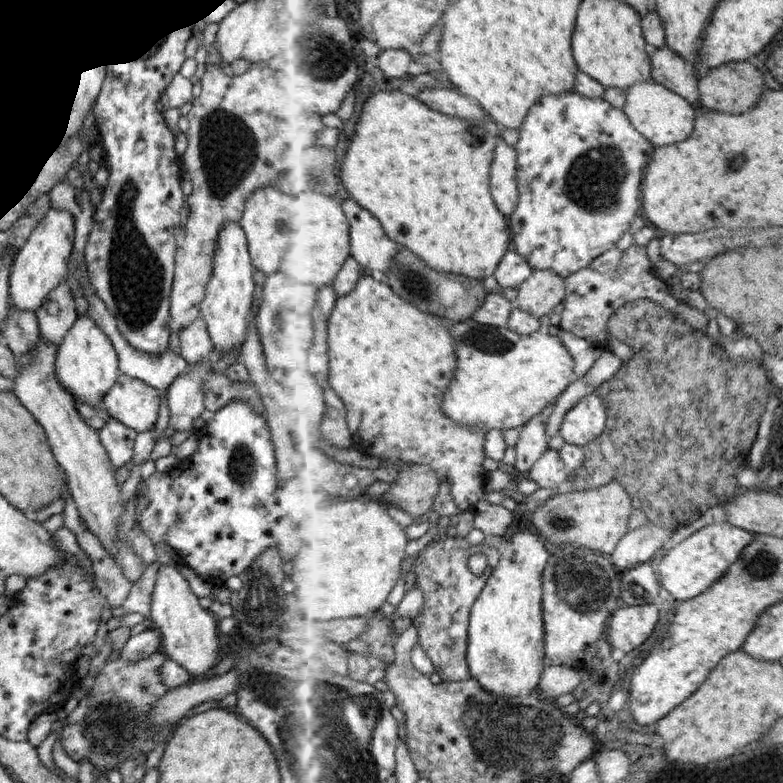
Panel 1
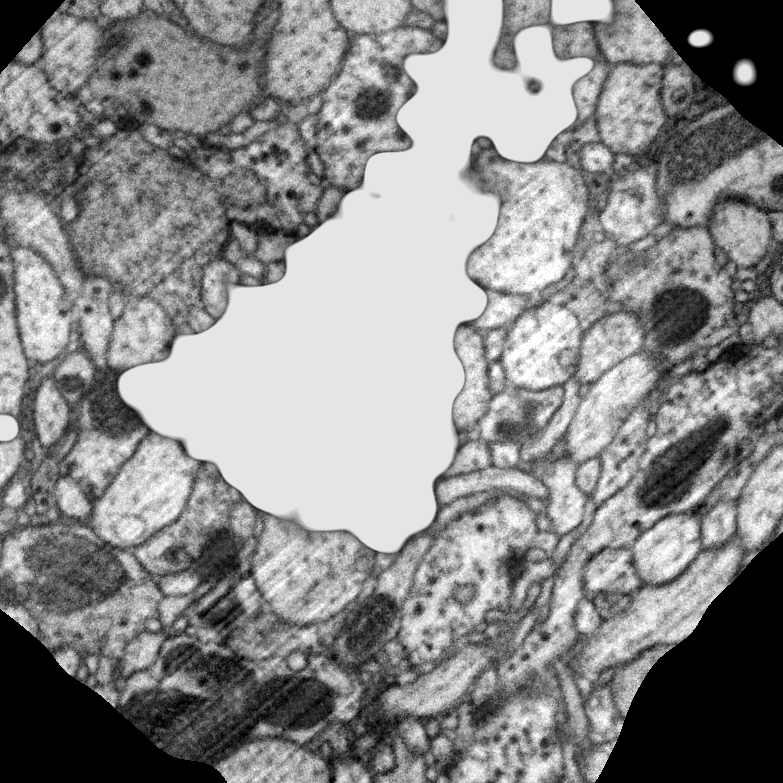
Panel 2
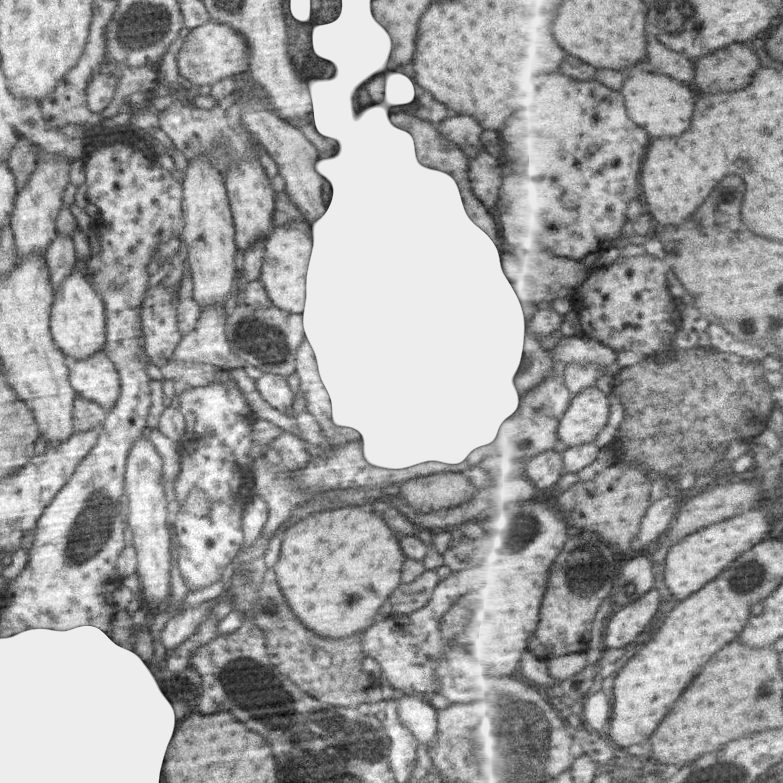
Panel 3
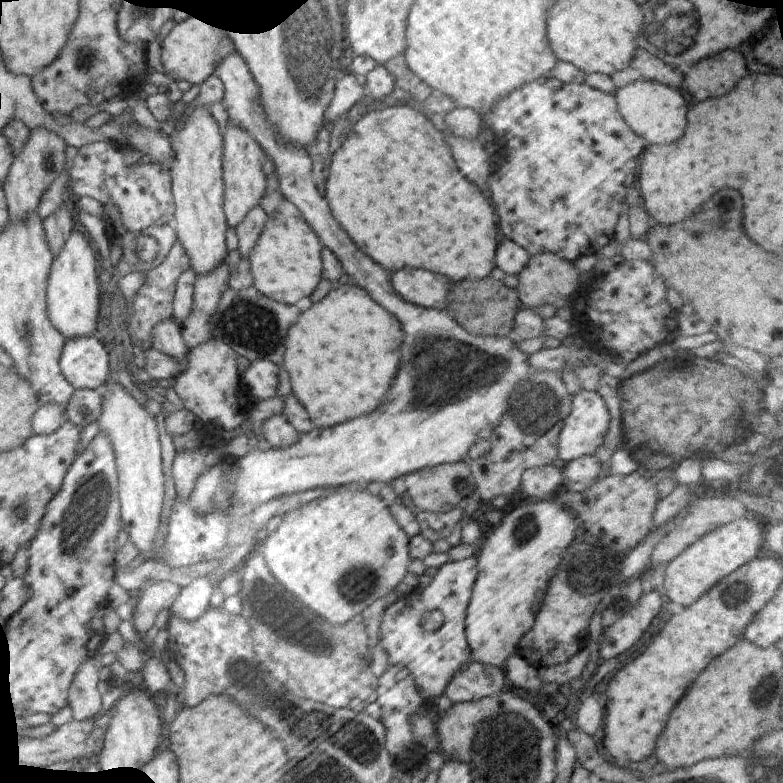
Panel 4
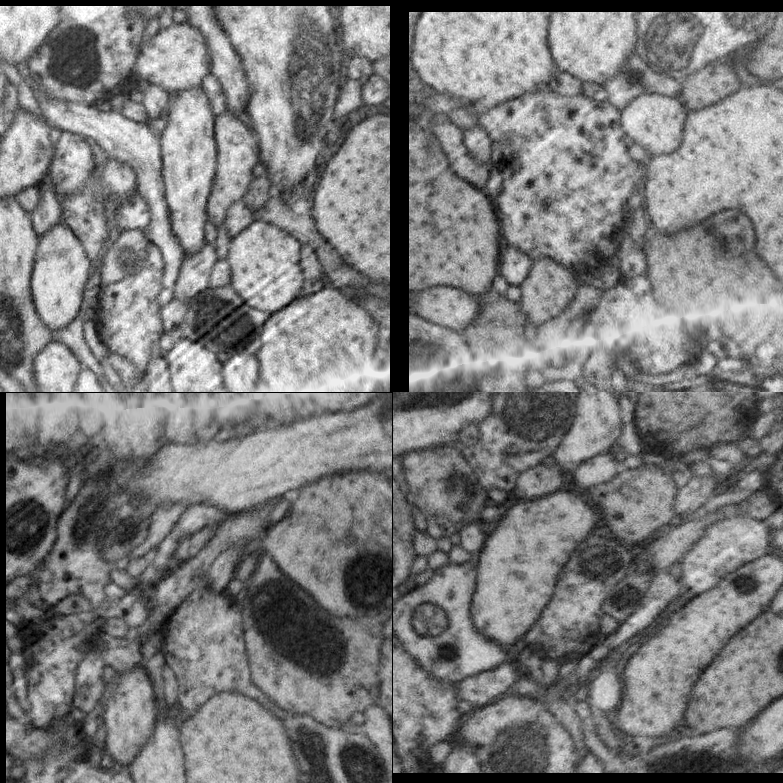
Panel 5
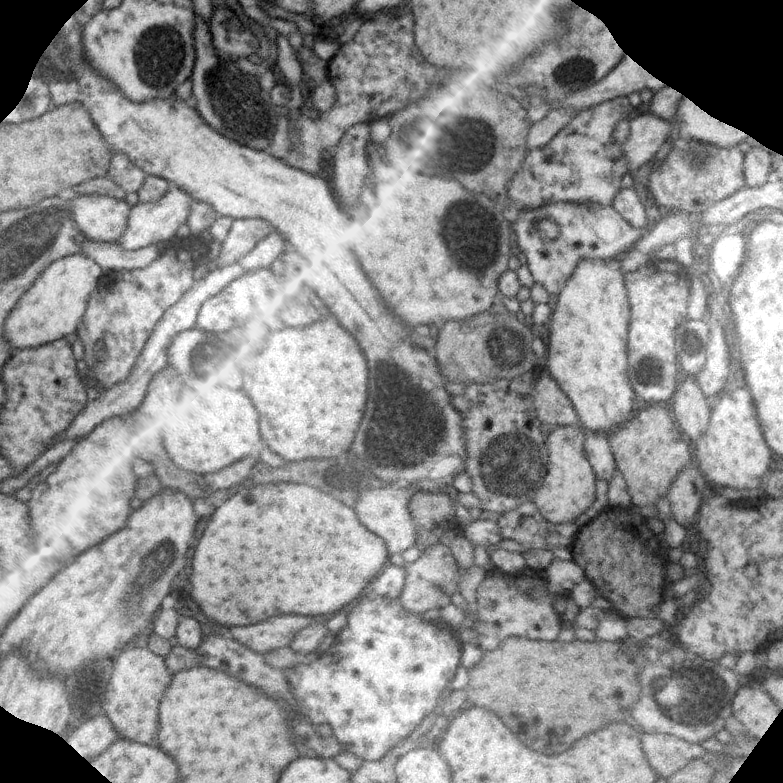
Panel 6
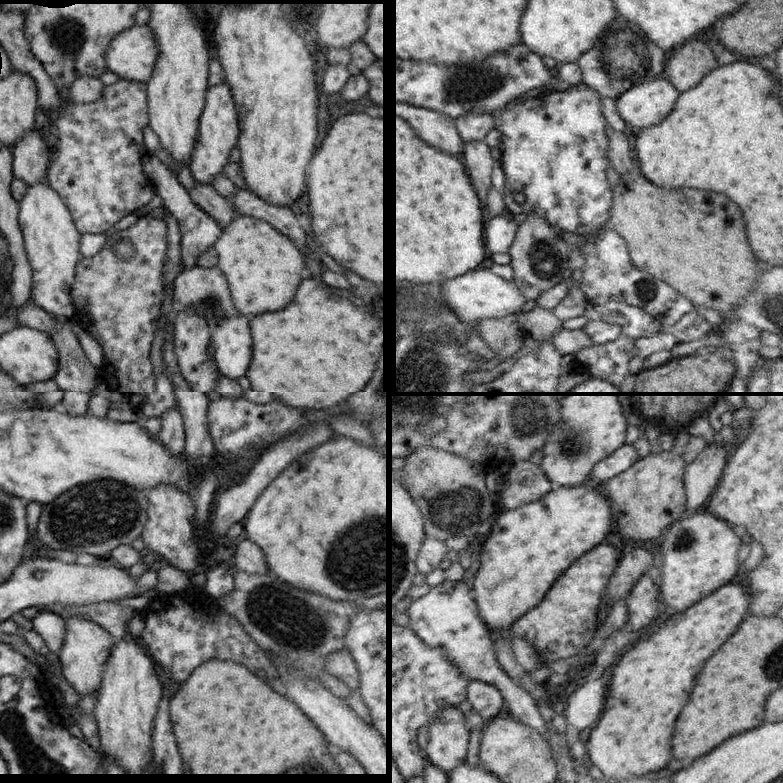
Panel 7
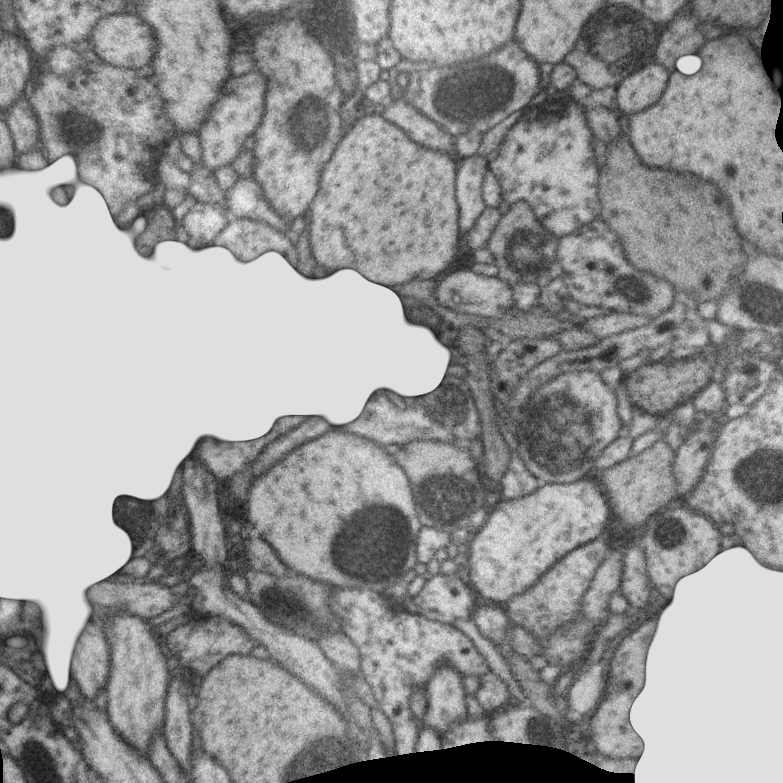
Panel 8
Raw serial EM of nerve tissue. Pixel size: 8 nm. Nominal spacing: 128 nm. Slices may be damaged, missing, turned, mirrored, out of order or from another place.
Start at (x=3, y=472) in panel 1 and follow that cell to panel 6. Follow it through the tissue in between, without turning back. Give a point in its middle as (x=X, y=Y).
(x=16, y=165)

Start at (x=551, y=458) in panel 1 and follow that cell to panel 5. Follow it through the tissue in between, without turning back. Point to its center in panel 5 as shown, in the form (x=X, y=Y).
(x=540, y=481)

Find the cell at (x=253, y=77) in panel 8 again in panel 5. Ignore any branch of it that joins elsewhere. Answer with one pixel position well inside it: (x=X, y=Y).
(x=238, y=154)

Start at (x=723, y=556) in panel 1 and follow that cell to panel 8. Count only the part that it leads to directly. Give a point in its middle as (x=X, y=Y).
(x=681, y=544)

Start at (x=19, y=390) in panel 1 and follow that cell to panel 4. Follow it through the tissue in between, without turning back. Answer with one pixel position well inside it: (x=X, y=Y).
(x=10, y=277)

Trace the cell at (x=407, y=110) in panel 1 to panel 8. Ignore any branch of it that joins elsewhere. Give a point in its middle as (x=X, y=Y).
(x=385, y=211)

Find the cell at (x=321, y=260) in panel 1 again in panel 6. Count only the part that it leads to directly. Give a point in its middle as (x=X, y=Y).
(x=209, y=434)

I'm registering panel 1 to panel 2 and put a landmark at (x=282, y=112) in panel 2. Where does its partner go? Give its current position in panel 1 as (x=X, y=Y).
(x=654, y=237)

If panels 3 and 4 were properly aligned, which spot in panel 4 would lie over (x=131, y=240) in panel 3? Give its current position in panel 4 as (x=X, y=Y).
(x=131, y=231)

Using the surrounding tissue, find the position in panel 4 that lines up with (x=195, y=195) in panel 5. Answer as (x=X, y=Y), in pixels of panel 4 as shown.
(x=203, y=187)

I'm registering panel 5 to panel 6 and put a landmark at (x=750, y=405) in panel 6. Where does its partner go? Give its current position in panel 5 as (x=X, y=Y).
(x=709, y=582)

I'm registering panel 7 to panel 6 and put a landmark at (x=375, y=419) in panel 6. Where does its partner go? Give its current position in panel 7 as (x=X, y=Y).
(x=400, y=366)

